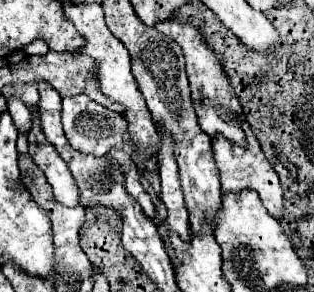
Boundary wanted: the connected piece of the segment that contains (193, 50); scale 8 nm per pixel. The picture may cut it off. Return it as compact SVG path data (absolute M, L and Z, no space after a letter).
M169 17L169 19L165 19L165 21L159 21L159 23L155 25L155 29L161 31L161 33L165 33L167 37L171 37L173 41L177 41L177 43L181 45L181 49L183 49L185 63L187 63L187 77L189 77L189 85L191 85L193 107L195 107L195 111L197 111L201 129L203 129L209 137L221 133L221 135L225 135L229 141L233 141L233 143L237 143L237 145L245 143L245 137L243 137L241 127L237 127L237 123L227 123L227 121L223 121L223 119L217 115L215 105L229 107L233 115L241 115L241 105L239 105L239 101L237 101L237 95L235 95L235 91L233 91L233 87L231 87L229 77L227 77L225 71L223 71L223 63L217 59L215 51L207 45L205 37L203 37L191 23L181 23L181 21L175 19L175 17Z

